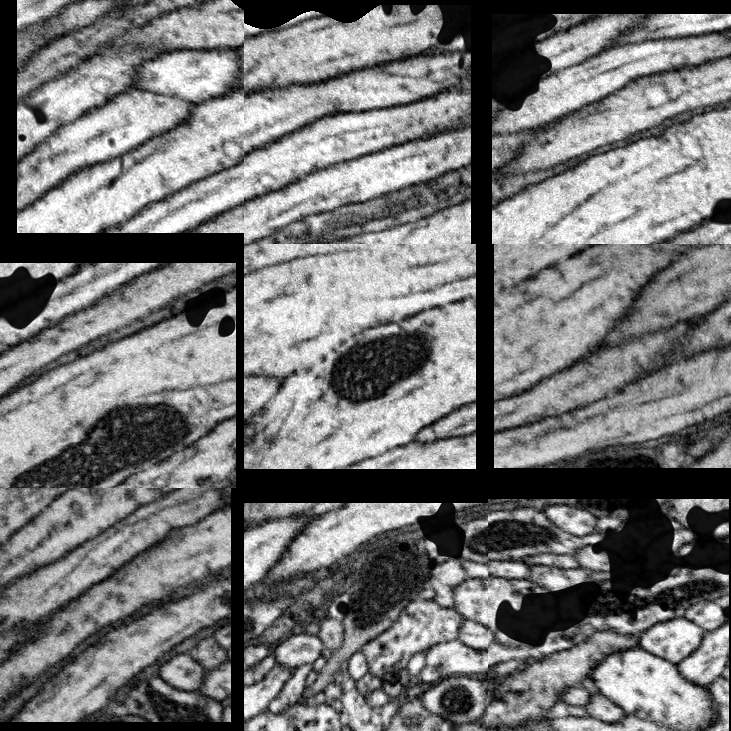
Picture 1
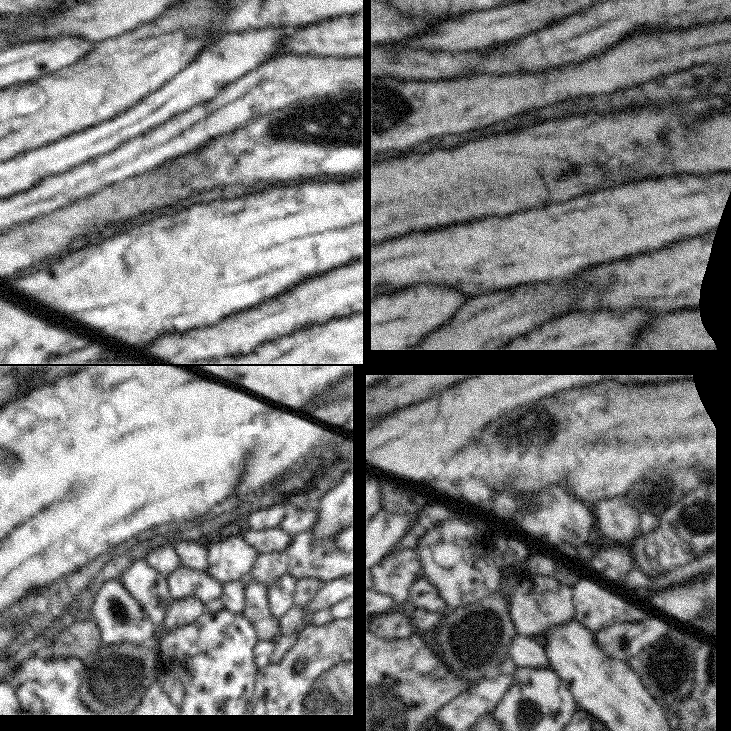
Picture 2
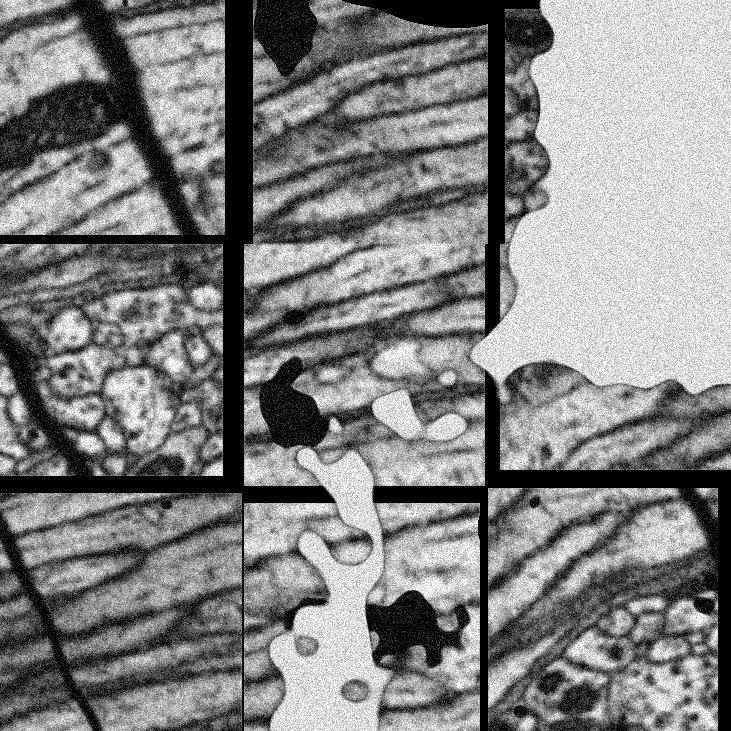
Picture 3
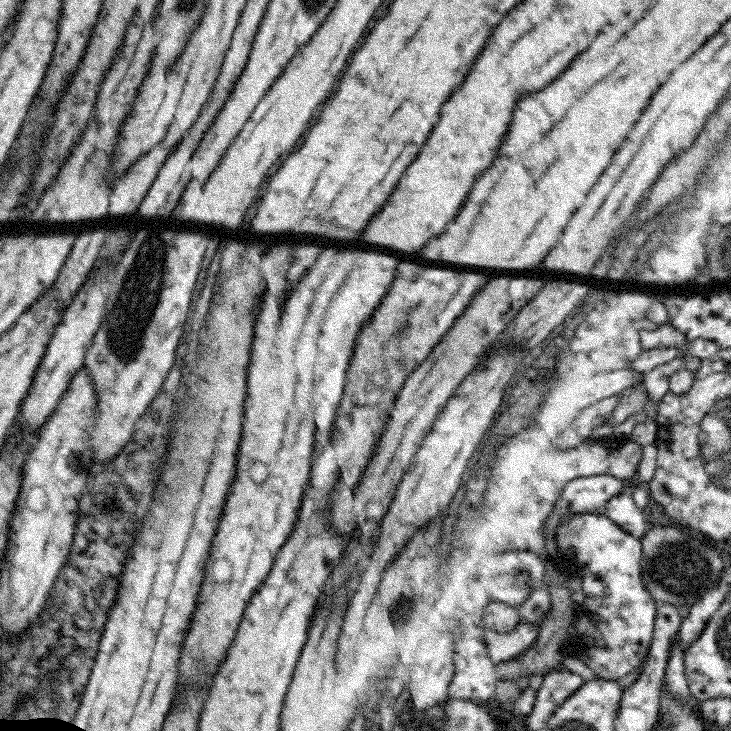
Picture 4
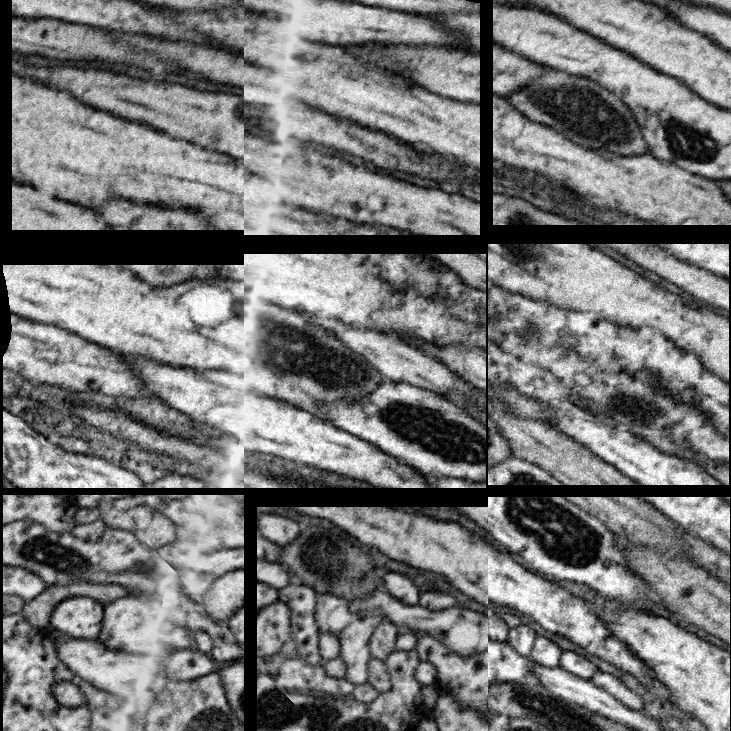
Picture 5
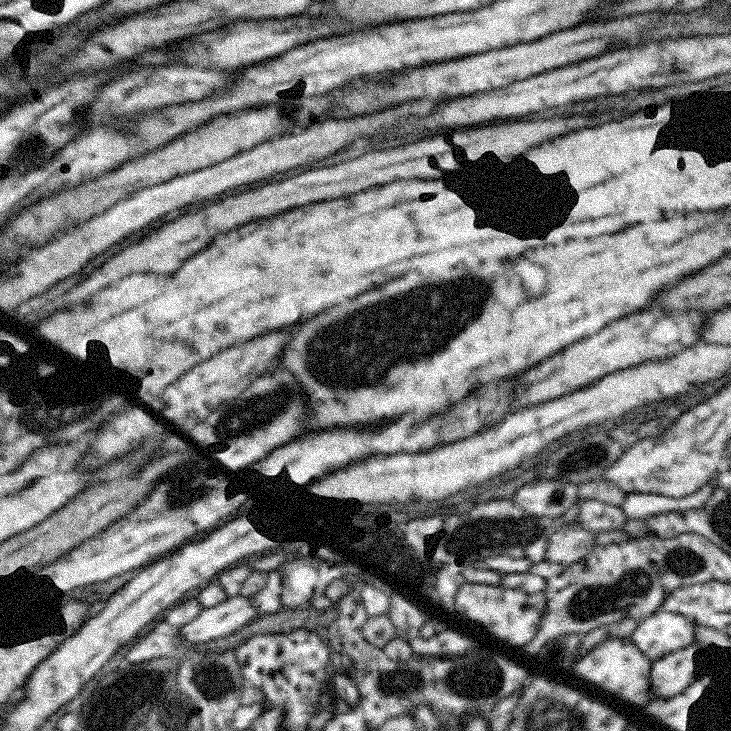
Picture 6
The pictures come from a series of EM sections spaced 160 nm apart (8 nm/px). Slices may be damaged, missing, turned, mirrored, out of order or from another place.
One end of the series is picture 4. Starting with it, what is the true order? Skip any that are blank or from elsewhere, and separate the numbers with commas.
4, 2, 3, 1, 6, 5

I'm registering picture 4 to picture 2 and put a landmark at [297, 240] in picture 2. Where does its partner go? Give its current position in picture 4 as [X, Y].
[240, 283]

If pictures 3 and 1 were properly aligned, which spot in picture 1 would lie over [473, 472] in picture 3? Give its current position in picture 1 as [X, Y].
[729, 184]

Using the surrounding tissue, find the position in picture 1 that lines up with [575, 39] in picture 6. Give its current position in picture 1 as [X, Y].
[562, 76]

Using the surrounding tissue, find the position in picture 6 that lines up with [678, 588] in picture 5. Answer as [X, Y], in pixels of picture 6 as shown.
[81, 552]

